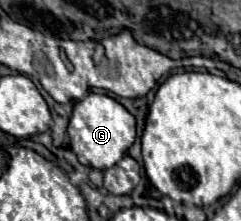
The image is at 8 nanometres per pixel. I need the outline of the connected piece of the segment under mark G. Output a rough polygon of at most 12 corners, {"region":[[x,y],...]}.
{"region":[[91,91],[67,135],[81,165],[113,167],[137,137],[135,117]]}

